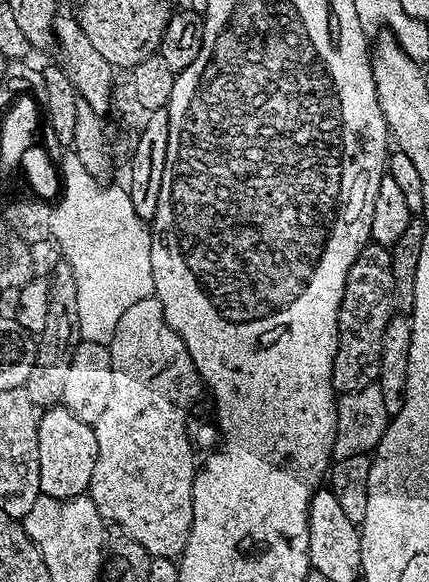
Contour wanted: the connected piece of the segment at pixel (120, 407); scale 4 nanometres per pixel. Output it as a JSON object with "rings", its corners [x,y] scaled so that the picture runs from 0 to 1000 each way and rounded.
{"rings":[[[357,510],[336,517],[317,517],[317,524],[298,529],[298,538],[280,545],[270,558],[270,572],[252,591],[256,612],[261,613],[261,684],[233,715],[233,723],[217,729],[224,744],[224,765],[228,784],[224,785],[224,806],[214,806],[214,826],[210,828],[210,859],[224,868],[224,875],[238,883],[249,900],[284,905],[284,919],[296,926],[312,926],[331,938],[352,957],[361,960],[413,962],[422,955],[429,936],[438,936],[438,916],[448,909],[448,833],[452,832],[452,811],[457,808],[457,789],[452,796],[452,775],[443,770],[445,742],[434,737],[434,713],[441,710],[448,689],[459,687],[476,672],[471,649],[462,646],[457,627],[429,593],[429,586],[382,552],[382,531],[373,517]]]}

